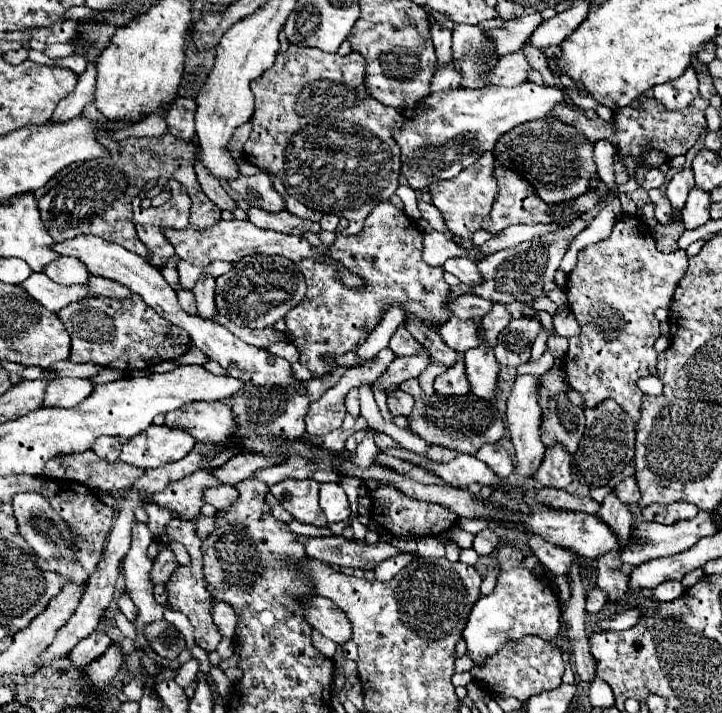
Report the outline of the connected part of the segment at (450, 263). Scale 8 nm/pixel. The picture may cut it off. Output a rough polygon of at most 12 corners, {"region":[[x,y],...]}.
{"region":[[451,257],[443,269],[465,285],[481,281],[475,261]]}

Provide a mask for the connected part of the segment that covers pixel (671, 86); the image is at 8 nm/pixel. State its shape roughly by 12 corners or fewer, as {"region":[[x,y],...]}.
{"region":[[697,75],[657,85],[655,99],[667,109],[685,109],[697,97]]}

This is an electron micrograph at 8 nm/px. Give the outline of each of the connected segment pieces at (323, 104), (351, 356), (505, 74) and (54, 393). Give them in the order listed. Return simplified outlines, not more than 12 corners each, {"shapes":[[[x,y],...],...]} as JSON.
{"shapes":[[[289,45],[245,157],[353,233],[399,187],[365,57]],[[348,352],[338,358],[328,359],[331,366],[359,365],[356,353]],[[523,51],[501,57],[489,73],[493,85],[527,81],[531,65]],[[57,377],[45,407],[75,407],[91,395],[91,379]]]}

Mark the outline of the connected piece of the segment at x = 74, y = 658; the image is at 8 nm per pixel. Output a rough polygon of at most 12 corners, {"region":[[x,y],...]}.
{"region":[[100,622],[87,639],[71,649],[75,667],[103,655],[111,639]]}

